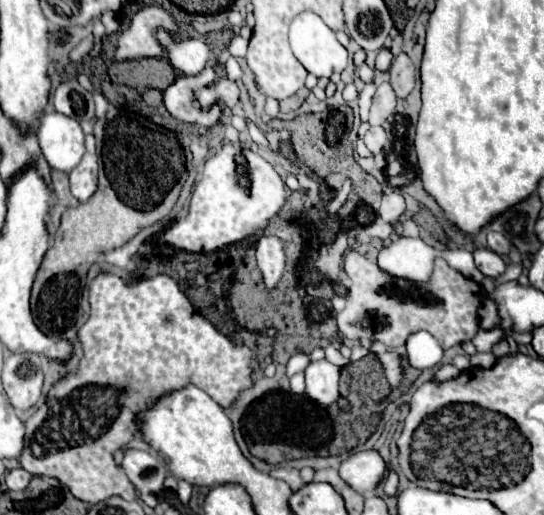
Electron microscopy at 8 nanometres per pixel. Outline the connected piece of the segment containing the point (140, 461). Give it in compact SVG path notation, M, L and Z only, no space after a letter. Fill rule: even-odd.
M123 450L123 470L141 494L157 494L163 490L165 464L159 456L143 450Z

